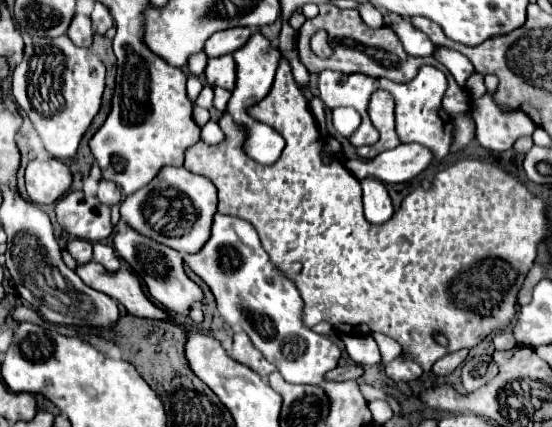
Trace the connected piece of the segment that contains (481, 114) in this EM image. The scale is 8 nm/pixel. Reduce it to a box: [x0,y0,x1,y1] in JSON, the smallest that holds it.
[471,92,533,150]

